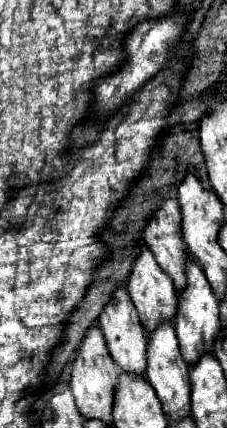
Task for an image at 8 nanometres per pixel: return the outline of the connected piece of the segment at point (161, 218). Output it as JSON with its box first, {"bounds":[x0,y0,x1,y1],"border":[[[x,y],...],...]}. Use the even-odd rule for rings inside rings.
{"bounds":[144,200,190,292],"border":[[[166,200],[144,228],[144,242],[156,256],[160,268],[174,280],[176,292],[186,288],[186,256],[190,250],[182,244],[182,216],[176,200]]]}

